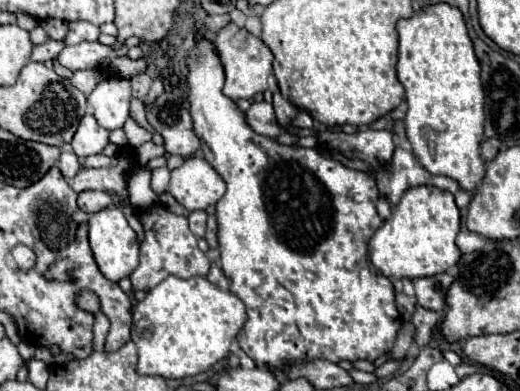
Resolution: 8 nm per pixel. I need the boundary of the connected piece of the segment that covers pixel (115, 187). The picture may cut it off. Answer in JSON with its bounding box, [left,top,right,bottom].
[70,146,138,198]

